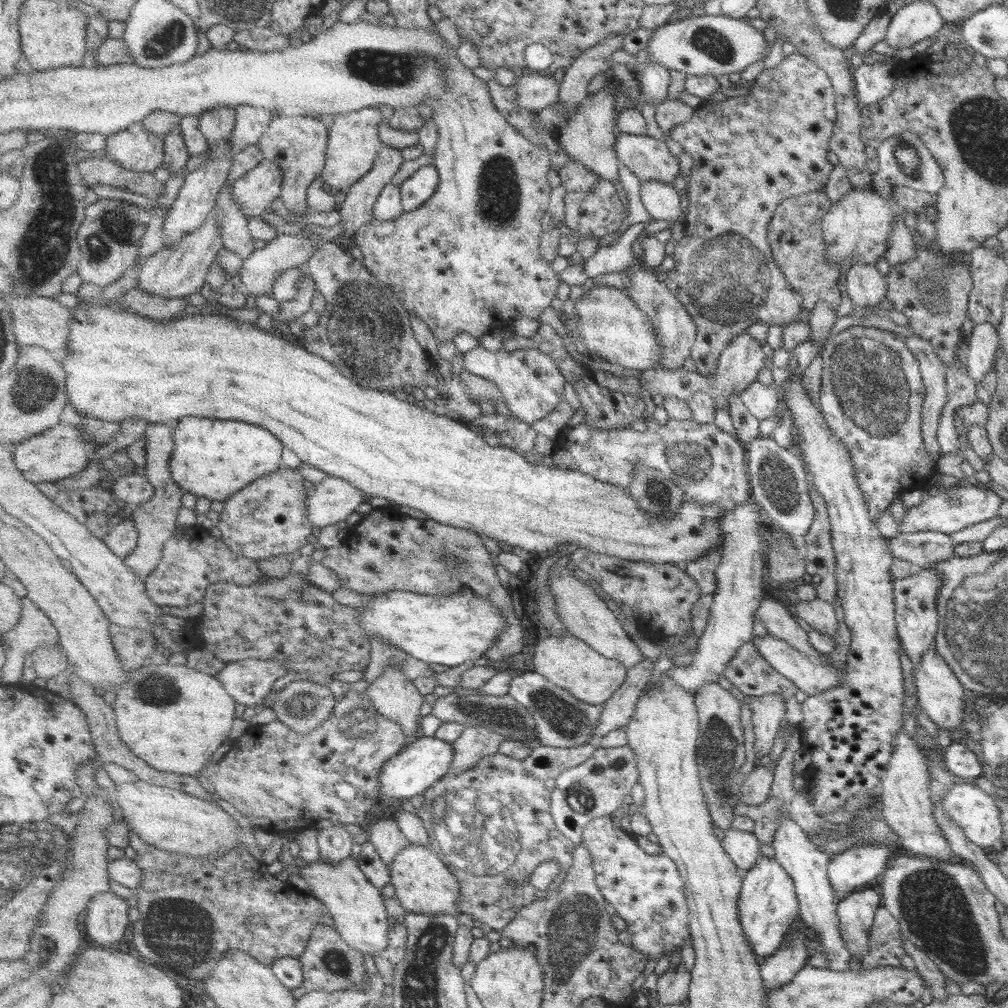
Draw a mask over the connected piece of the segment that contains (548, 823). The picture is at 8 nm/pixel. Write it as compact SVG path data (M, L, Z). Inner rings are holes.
M501 752L485 758L476 768L471 768L464 774L448 774L436 782L430 792L426 794L428 806L420 816L428 818L430 833L432 834L432 848L450 865L452 872L463 883L463 897L459 902L459 910L464 914L471 914L476 924L486 923L493 930L502 932L517 916L518 913L533 902L547 899L552 892L558 892L566 882L574 864L577 844L568 838L558 828L552 815L552 793L543 780L530 774L521 760L506 756ZM523 855L528 864L520 862ZM555 860L562 865L560 876L554 881L548 891L536 888L531 879L522 880L522 885L512 889L511 878L531 878L534 871L544 861Z

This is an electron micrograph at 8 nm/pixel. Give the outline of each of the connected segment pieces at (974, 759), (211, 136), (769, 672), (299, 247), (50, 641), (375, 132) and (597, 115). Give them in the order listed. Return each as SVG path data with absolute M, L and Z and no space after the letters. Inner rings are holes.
M952 742L942 754L945 766L958 778L977 779L983 776L981 761L966 745Z
M220 106L200 117L200 130L208 137L210 146L215 147L222 139L233 138L237 121L236 107Z
M752 642L744 644L738 652L724 673L735 688L746 695L778 695L784 700L798 692L799 688L790 679L772 669Z
M282 234L268 244L263 249L256 249L256 252L245 261L243 269L239 272L242 280L242 286L248 296L262 296L270 294L276 286L277 279L287 270L298 269L302 264L306 266L307 262L315 255L317 244L308 237L301 235Z
M24 597L23 606L25 608L20 624L1 636L7 649L7 664L2 668L2 685L20 684L24 678L28 654L61 642L59 628L36 602Z
M378 107L364 108L336 118L334 126L329 130L329 153L327 167L323 172L324 181L330 190L339 189L349 194L354 185L375 168L380 151L386 146L380 136L380 124L385 120Z
M610 88L602 89L597 94L591 94L579 108L578 113L568 120L567 125L557 130L565 151L568 151L572 158L584 163L600 178L612 182L619 180L622 164L617 153L617 138L620 135L618 114L614 92Z

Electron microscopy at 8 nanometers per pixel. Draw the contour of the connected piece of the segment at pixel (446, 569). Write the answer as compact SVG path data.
M399 506L376 507L362 522L350 529L349 535L337 548L326 550L322 561L340 576L342 587L362 594L378 595L398 590L416 594L430 594L452 598L465 586L478 592L482 598L494 602L507 618L507 629L496 646L486 654L493 664L511 667L512 657L524 650L524 628L512 602L512 594L504 588L494 558L486 548L485 538L475 531L448 526L430 518L416 519L400 513Z

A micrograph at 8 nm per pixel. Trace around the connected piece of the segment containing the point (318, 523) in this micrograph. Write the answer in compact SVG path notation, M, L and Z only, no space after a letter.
M329 475L316 485L316 491L308 497L310 522L318 533L328 524L348 520L362 502L367 501L369 496L360 487L345 478Z

